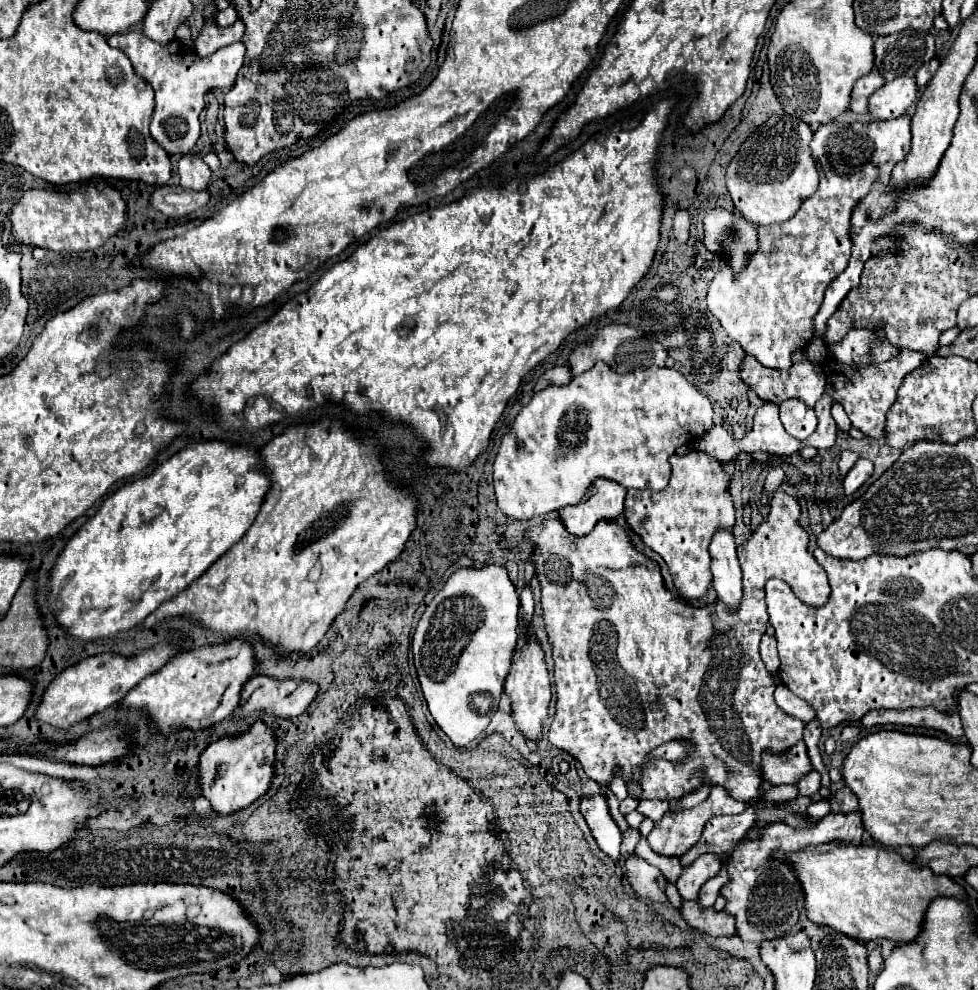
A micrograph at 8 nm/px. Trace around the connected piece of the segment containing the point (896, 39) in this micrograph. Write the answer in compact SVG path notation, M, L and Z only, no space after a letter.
M918 30L878 36L874 42L874 56L874 66L886 80L914 76L934 58L934 36Z

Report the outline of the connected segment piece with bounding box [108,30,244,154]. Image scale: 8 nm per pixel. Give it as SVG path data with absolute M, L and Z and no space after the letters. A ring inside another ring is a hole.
M140 30L112 34L108 36L108 44L114 48L118 46L130 58L134 72L148 84L152 84L156 94L156 108L150 122L150 134L168 154L188 154L194 148L200 136L198 116L204 108L204 94L212 88L230 88L244 60L242 42L234 42L202 58L198 54L192 54L190 48L176 42L158 46Z

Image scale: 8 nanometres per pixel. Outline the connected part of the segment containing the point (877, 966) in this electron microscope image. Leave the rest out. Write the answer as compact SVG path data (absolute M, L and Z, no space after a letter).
M880 948L870 950L870 954L868 954L868 968L870 968L870 972L878 974L882 970L882 966L884 966L884 958L880 954Z

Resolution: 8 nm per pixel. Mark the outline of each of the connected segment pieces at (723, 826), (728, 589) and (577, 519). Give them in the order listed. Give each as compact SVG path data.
M748 806L742 814L736 816L718 816L706 822L706 830L702 830L702 838L680 858L680 864L686 868L704 852L714 852L722 860L728 860L736 844L746 836L746 832L756 822L756 808Z
M720 530L710 542L712 556L712 586L730 612L736 612L742 598L742 572L736 558L736 544L732 530Z
M608 478L594 480L594 486L586 490L586 498L574 506L564 506L560 512L560 522L570 534L588 534L600 518L614 520L624 512L626 488L610 482Z

